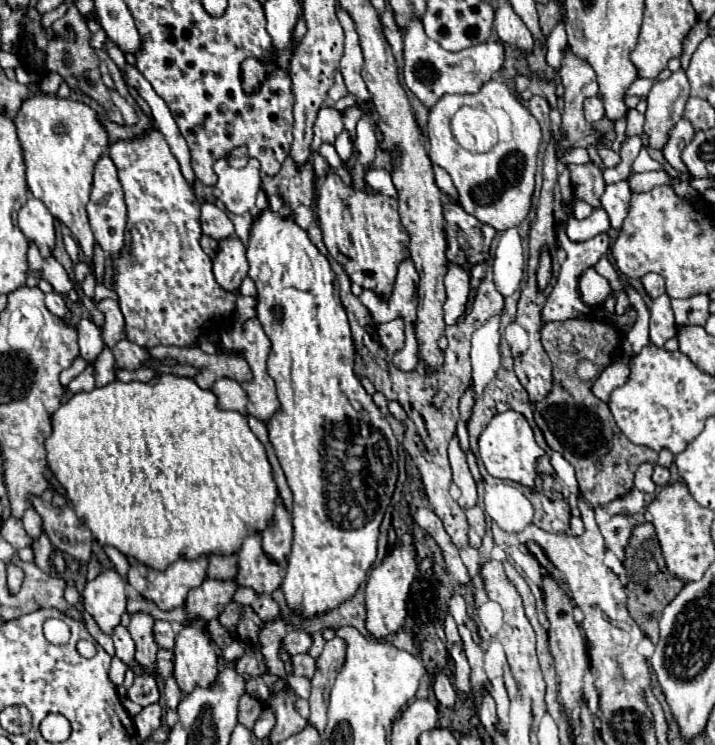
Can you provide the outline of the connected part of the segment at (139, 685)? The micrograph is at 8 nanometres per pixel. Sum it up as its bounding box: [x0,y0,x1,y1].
[128,673,158,707]

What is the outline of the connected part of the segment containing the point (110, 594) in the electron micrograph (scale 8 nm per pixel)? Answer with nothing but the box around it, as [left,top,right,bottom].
[82,567,126,635]

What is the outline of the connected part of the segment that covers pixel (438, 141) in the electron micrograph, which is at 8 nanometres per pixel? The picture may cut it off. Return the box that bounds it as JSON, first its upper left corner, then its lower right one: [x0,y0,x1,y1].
[428,79,542,231]

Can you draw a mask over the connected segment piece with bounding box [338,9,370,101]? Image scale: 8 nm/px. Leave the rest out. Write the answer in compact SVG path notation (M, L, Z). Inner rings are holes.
M338 9L338 19L340 25L346 33L346 45L344 45L344 55L340 61L340 71L344 75L348 93L356 95L360 101L368 101L370 93L362 81L360 69L362 69L362 51L360 51L360 43L358 43L358 33L354 27L354 21L350 19L350 15L344 9Z

